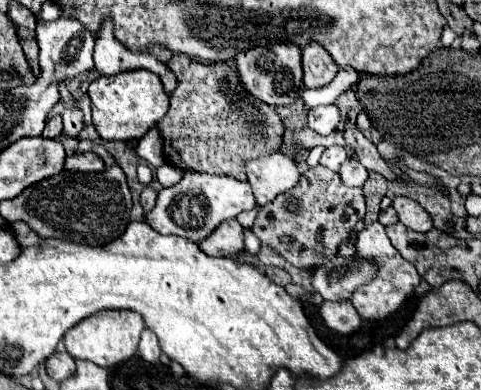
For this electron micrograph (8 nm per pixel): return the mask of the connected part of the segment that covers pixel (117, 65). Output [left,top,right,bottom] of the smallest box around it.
[93,27,177,93]

